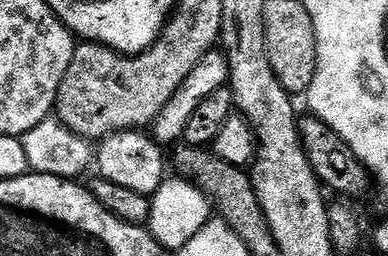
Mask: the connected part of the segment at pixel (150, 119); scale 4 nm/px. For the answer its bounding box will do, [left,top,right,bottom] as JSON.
[56,19,204,139]

